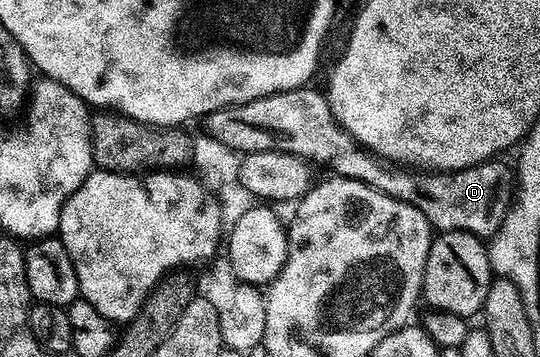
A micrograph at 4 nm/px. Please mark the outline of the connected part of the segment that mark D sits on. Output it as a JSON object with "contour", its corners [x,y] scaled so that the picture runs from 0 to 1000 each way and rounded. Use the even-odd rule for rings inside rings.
{"contour":[[[578,241],[530,252],[515,263],[500,263],[478,275],[470,286],[435,291],[431,303],[413,303],[376,328],[376,367],[383,378],[411,398],[439,431],[454,426],[528,426],[554,437],[565,454],[609,459],[613,479],[626,493],[639,493],[650,504],[670,510],[693,532],[715,541],[722,555],[737,555],[744,566],[763,571],[793,613],[802,641],[815,650],[869,650],[891,667],[917,664],[926,647],[926,627],[946,583],[952,557],[952,482],[946,468],[924,459],[924,445],[896,448],[869,471],[846,471],[841,482],[793,482],[769,487],[752,476],[735,476],[726,465],[713,465],[702,445],[669,415],[644,370],[624,347],[615,328],[607,294],[607,272],[598,255],[583,258]]]}

